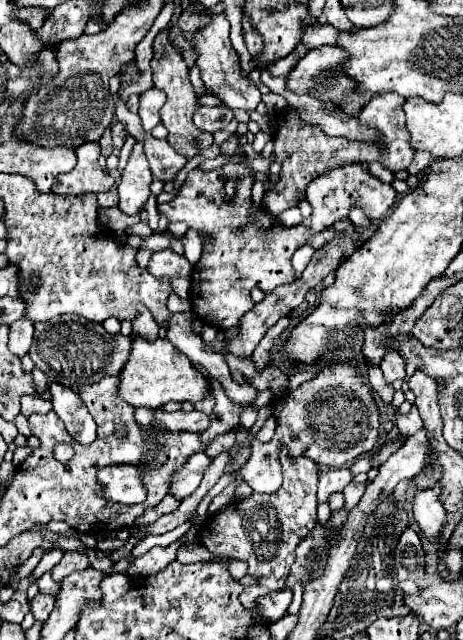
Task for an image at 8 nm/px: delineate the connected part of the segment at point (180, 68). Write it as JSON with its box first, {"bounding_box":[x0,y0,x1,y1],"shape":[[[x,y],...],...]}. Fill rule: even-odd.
{"bounding_box":[152,32,212,158],"shape":[[[160,32],[154,40],[154,58],[152,58],[152,70],[154,70],[154,86],[164,90],[166,94],[166,102],[160,110],[162,112],[162,124],[168,128],[168,144],[174,146],[176,152],[180,152],[186,158],[194,158],[200,150],[212,146],[212,134],[202,132],[194,126],[192,116],[196,110],[196,94],[194,88],[190,84],[190,76],[188,76],[188,66],[184,64],[184,58],[180,54],[180,50],[172,48],[170,40],[168,40],[168,32]]]}

